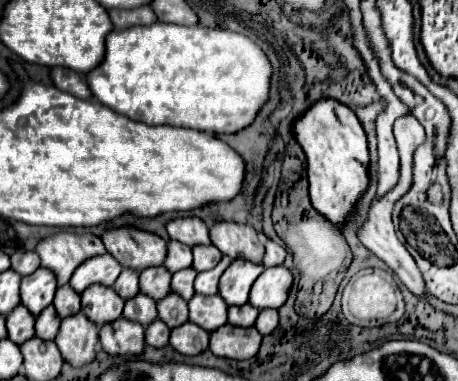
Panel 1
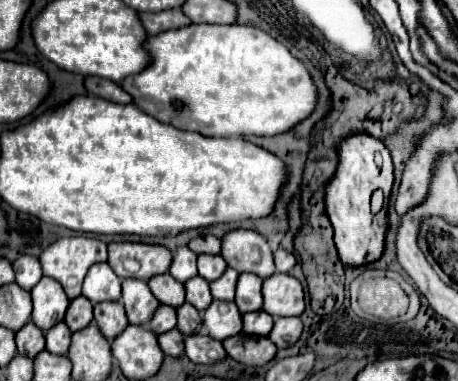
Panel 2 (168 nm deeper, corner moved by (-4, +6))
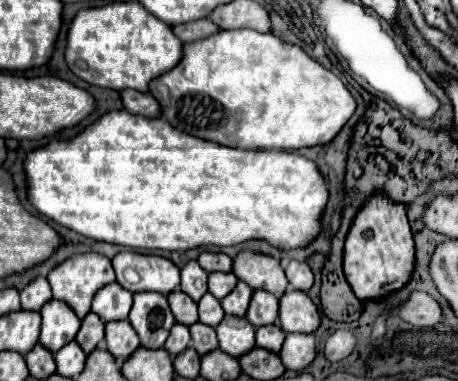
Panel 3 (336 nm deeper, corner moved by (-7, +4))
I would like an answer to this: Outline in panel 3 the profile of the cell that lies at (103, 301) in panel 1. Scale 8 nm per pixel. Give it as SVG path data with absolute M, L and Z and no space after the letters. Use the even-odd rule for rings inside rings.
M121 320L119 324L105 324L105 346L115 360L127 360L141 344L129 320Z

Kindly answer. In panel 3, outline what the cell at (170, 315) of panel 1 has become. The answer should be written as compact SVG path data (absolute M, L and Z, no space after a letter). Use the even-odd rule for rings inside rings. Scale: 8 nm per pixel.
M199 322L199 324L193 324L189 330L191 330L191 338L193 338L193 348L199 352L199 356L205 356L219 348L217 334L213 328L207 328L205 324Z

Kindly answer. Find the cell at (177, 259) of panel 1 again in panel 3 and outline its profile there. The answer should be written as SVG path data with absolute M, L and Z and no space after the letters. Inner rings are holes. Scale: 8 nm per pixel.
M189 262L181 270L179 290L185 292L187 296L191 296L193 302L199 302L201 296L207 292L207 272L203 272L203 268L199 268L197 262Z

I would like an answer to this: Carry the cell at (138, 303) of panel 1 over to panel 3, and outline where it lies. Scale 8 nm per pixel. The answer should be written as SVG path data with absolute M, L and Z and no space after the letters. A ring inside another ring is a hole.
M175 324L175 328L171 330L171 336L167 338L165 350L171 354L171 358L179 356L181 352L185 352L191 346L191 334L189 328L183 328L181 324Z

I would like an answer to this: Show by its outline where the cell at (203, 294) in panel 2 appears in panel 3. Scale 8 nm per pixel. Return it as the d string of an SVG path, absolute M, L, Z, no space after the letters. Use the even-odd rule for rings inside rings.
M209 292L207 296L203 296L203 300L199 300L199 322L211 326L211 328L217 328L223 320L225 312L221 308L221 302L215 300Z

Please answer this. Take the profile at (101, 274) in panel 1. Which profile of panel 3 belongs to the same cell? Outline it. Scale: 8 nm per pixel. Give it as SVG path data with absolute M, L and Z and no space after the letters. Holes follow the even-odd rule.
M109 284L107 288L101 288L99 294L95 294L93 300L93 312L103 322L119 322L127 320L127 314L133 304L133 294L125 288L119 288L119 284Z

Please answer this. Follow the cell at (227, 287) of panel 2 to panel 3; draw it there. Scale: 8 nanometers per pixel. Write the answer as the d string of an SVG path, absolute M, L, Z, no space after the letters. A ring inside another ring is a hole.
M239 282L237 288L235 288L235 292L231 292L231 296L225 296L225 300L221 300L221 306L223 306L225 314L241 318L241 316L247 314L251 296L253 296L251 288L247 288L243 282Z

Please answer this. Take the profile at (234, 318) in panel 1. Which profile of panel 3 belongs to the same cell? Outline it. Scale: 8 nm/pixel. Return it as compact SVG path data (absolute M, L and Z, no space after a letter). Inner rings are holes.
M267 326L267 328L257 328L257 346L279 354L281 346L283 346L285 334L281 328L277 326Z

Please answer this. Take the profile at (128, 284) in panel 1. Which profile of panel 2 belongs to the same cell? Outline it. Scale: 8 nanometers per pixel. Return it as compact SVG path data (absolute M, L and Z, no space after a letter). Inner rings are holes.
M138 278L122 280L122 304L126 306L126 316L130 324L146 324L152 316L152 310L160 304L150 292L148 284Z

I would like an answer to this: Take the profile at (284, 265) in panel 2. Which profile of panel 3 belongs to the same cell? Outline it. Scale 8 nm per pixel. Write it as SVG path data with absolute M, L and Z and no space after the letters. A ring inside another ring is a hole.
M291 260L285 268L285 274L289 278L289 284L293 286L293 290L303 290L303 292L309 292L315 278L313 278L313 272L309 268L309 264L305 262L297 262L297 260Z

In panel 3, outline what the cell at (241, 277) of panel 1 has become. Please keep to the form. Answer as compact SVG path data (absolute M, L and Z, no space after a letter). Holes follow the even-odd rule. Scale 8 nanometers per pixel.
M253 292L251 306L247 310L247 320L255 326L269 326L275 324L279 318L279 300L269 292Z

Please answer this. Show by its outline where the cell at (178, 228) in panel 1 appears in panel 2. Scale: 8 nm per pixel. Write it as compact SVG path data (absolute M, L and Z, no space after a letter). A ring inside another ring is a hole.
M196 236L188 244L196 254L220 254L220 240L216 236Z

